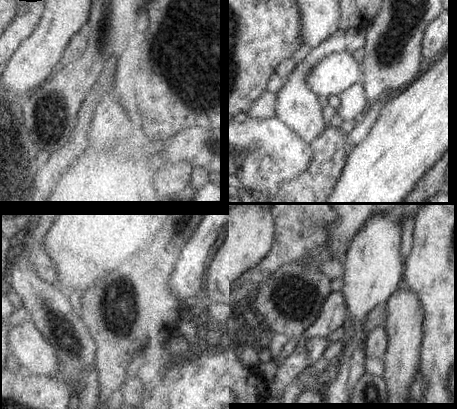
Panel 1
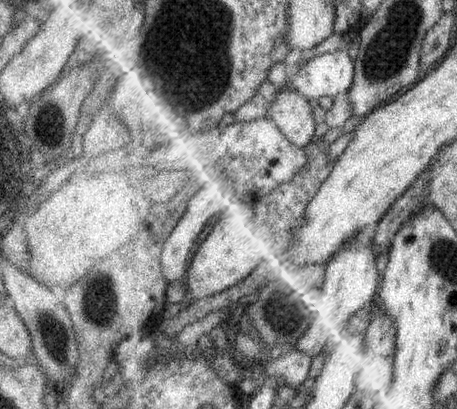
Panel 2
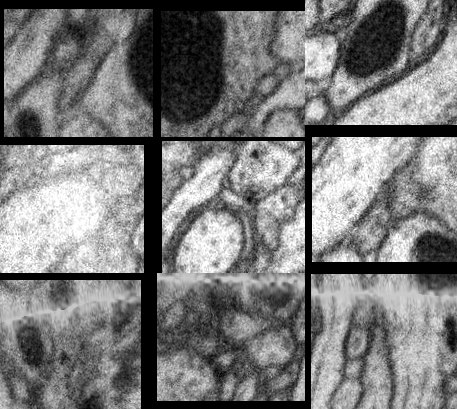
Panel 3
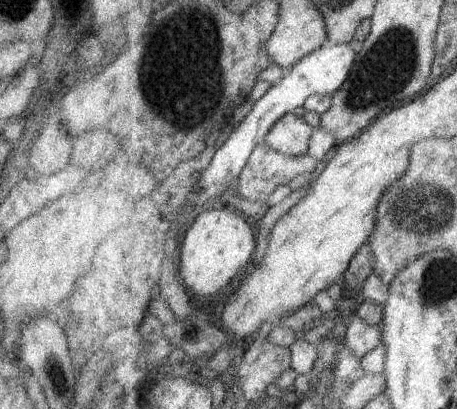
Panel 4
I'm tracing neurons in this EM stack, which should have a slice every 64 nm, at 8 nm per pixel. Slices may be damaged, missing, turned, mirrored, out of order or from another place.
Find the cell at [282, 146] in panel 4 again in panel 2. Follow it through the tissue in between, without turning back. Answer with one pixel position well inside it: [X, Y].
[293, 114]

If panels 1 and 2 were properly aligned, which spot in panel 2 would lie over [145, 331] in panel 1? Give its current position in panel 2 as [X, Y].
[128, 322]

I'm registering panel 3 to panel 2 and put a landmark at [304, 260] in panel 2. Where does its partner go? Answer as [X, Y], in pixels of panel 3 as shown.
[300, 262]

